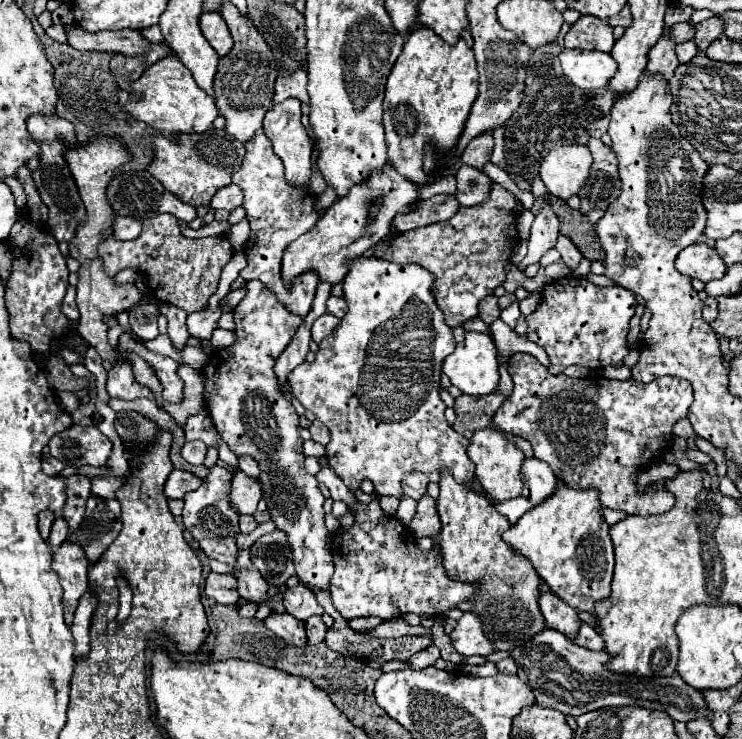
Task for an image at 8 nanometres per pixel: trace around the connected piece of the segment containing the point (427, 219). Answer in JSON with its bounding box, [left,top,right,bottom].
[393,194,459,232]

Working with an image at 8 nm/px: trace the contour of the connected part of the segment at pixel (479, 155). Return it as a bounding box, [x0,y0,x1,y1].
[461,134,493,170]

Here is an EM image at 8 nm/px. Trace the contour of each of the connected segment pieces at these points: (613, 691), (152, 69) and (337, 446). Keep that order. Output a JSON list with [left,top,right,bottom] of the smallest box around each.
[[511,628,713,722],[119,54,219,138],[289,258,475,496]]

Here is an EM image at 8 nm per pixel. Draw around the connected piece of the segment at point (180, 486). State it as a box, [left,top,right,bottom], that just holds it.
[165,470,203,498]

